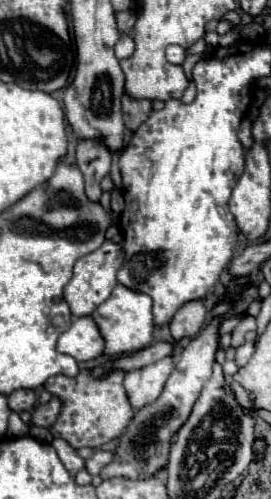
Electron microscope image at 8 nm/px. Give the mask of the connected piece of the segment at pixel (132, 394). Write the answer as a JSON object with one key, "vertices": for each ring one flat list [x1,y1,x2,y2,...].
{"vertices":[[164,357,158,363,146,365,144,369,126,373,124,389,126,389,128,401,134,411,142,409,144,405,148,405,148,403,156,401,156,397,160,397,172,369,174,369,174,359]]}

